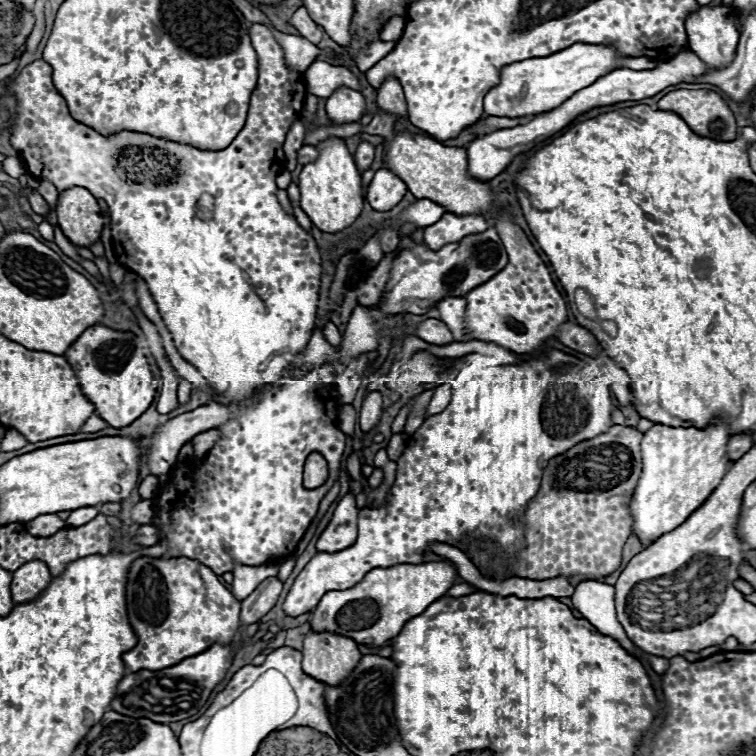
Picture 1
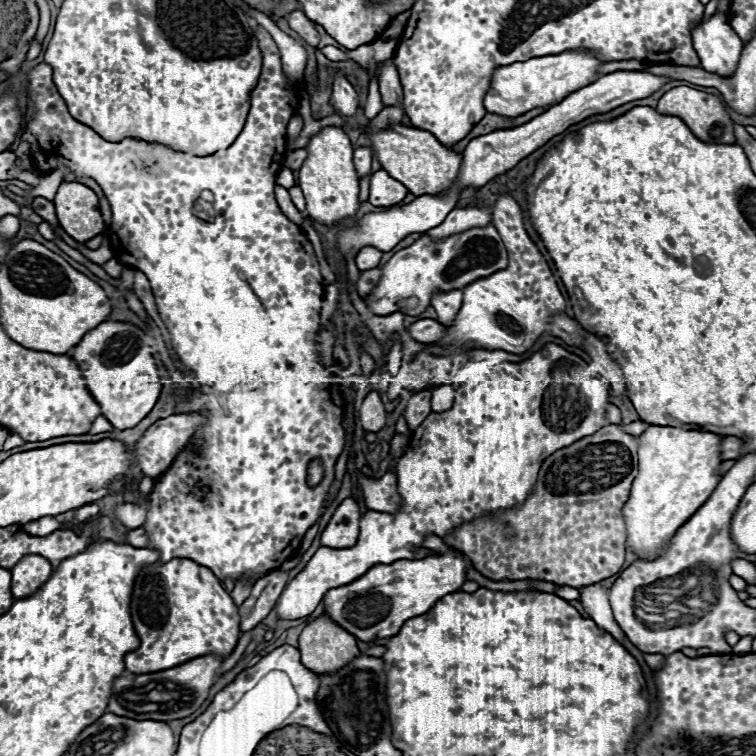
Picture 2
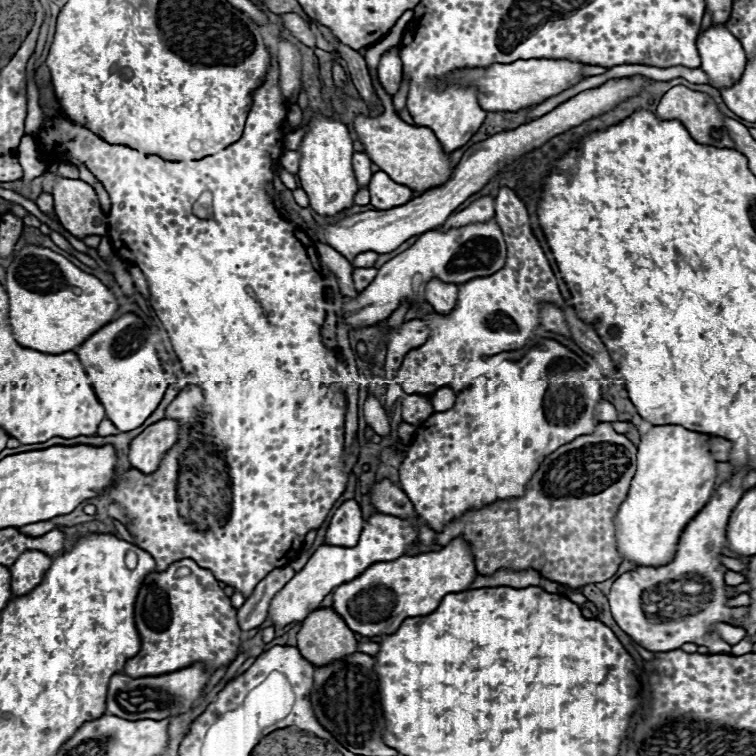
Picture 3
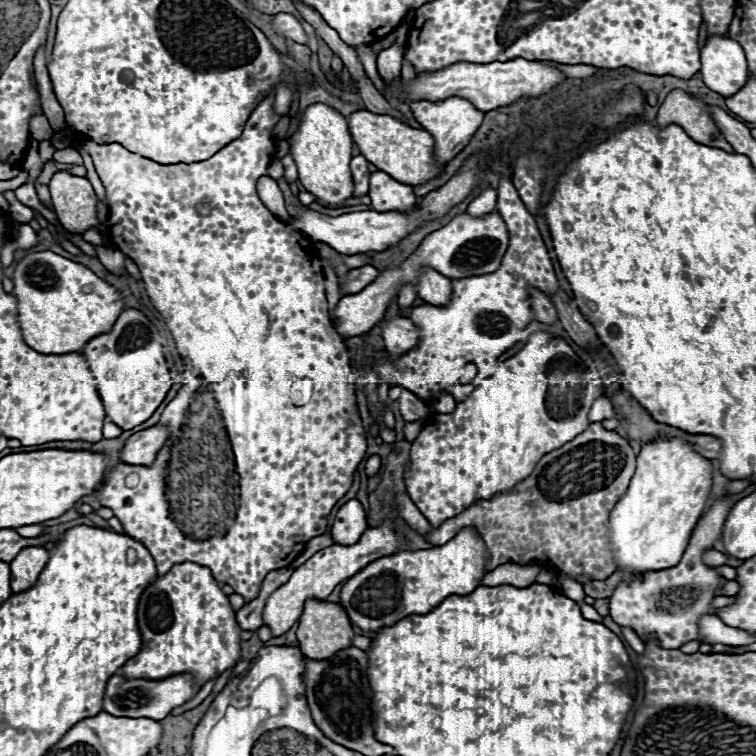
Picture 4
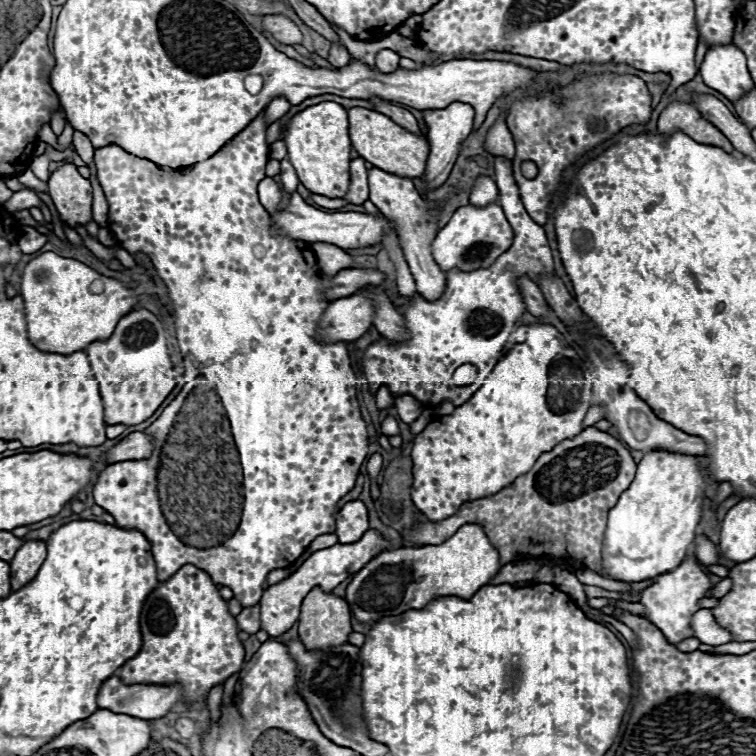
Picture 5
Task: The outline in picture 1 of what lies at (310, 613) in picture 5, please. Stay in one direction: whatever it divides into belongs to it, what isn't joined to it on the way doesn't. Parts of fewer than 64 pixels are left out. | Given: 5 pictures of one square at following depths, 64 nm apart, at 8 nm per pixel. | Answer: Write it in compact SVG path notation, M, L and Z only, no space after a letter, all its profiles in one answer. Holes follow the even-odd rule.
M312 630L304 636L302 656L304 672L332 686L338 686L362 658L352 638Z

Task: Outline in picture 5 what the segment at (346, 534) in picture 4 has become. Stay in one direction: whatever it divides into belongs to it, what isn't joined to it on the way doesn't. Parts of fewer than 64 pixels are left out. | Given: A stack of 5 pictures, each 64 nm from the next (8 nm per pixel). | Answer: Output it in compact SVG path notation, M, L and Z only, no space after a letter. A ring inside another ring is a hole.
M362 500L344 504L336 516L336 536L342 544L352 544L368 530L368 510Z

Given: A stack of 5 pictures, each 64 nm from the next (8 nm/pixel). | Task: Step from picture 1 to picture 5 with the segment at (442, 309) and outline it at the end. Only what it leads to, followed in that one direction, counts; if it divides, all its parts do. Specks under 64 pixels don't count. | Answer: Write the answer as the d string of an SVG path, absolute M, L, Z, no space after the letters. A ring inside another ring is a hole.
M380 168L368 170L370 180L370 200L376 204L376 208L398 226L398 238L406 256L406 262L410 266L410 272L416 280L418 292L426 300L436 300L442 294L442 288L446 286L446 274L440 270L432 256L432 240L438 232L438 218L444 210L446 200L422 200L420 194L414 188L414 182L410 178L396 176L392 172L384 172Z

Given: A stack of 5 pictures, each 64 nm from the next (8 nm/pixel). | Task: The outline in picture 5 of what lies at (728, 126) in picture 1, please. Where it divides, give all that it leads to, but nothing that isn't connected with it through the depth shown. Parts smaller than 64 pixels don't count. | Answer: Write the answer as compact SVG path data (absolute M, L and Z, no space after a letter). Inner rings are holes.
M670 102L664 112L658 118L658 132L660 134L672 134L672 132L684 132L692 140L700 144L718 146L724 152L732 152L734 146L730 140L708 120L700 116L700 112L686 102Z

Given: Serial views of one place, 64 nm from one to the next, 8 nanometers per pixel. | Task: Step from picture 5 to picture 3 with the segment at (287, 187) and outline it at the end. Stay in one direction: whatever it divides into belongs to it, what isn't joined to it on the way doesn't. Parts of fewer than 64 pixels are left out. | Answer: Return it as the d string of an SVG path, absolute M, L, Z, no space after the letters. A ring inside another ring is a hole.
M286 150L286 152L280 156L282 168L288 170L290 174L296 174L296 172L298 172L298 162L300 162L300 154L294 152L294 150Z

